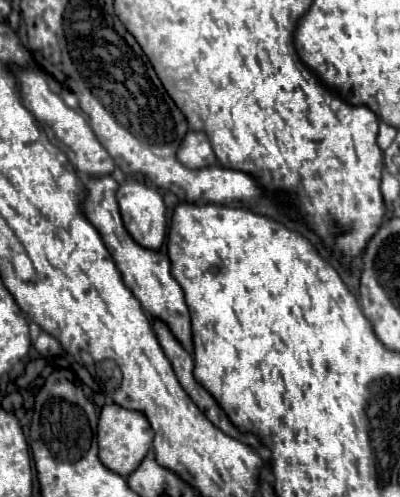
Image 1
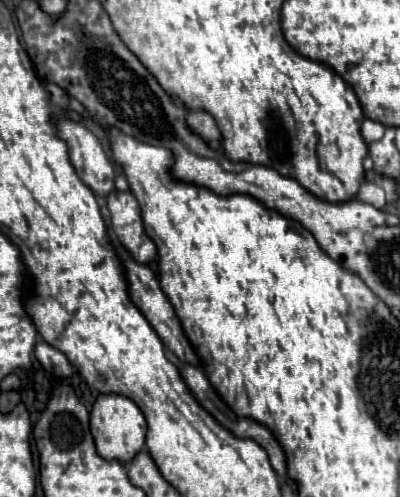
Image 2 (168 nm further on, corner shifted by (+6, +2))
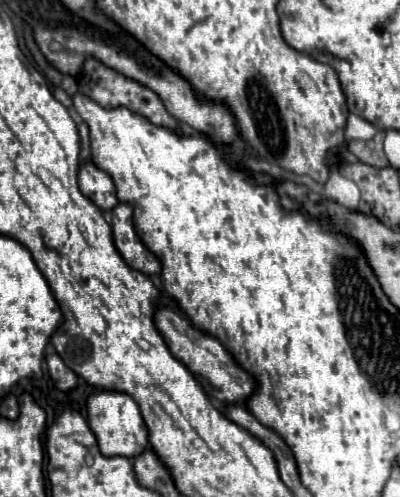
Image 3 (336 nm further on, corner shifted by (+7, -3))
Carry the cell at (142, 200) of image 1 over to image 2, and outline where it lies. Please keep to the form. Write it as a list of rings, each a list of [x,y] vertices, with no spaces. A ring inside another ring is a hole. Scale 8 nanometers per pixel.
[[[111,190],[107,196],[107,206],[111,212],[111,230],[117,242],[141,264],[149,264],[155,256],[155,244],[145,234],[141,208],[131,190]]]

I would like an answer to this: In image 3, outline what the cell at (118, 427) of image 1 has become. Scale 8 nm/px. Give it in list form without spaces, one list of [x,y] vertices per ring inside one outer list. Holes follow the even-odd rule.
[[[98,391],[88,397],[88,425],[92,427],[100,451],[106,457],[122,455],[122,457],[136,457],[148,447],[148,427],[140,415],[136,401],[128,393],[120,391]]]

